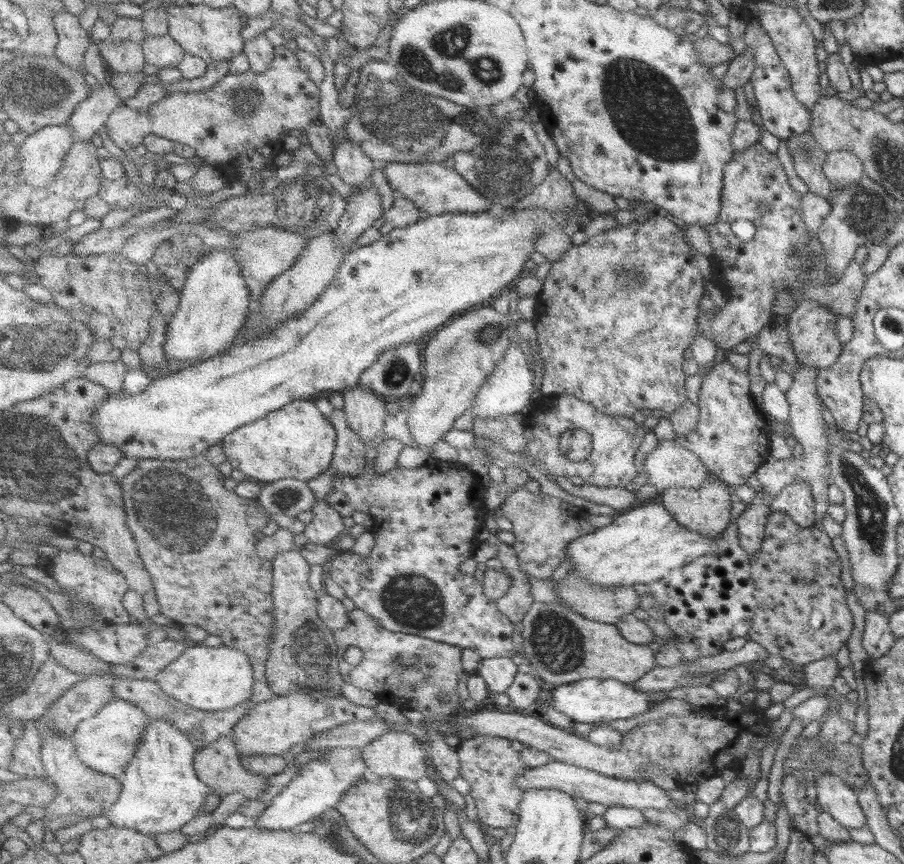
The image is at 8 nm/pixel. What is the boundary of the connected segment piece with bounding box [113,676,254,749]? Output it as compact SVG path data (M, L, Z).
M117 676L113 687L118 698L138 704L152 719L168 719L171 723L183 729L198 749L207 747L212 742L220 740L222 735L226 736L232 733L235 726L254 708L254 704L247 701L223 711L200 710L170 696L156 679L150 678L125 678L125 676Z

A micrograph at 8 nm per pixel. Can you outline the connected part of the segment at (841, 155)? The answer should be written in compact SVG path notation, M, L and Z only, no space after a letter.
M838 149L827 154L823 172L835 192L858 184L865 173L861 160L853 152Z

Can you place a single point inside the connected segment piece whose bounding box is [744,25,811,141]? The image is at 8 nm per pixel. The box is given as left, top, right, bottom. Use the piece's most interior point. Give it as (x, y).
(782, 115)

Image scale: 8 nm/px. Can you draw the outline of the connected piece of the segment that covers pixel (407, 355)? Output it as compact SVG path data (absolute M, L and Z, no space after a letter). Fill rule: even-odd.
M420 340L401 344L399 347L384 351L380 358L363 374L362 386L372 389L386 400L411 397L412 384L424 377L424 352Z

